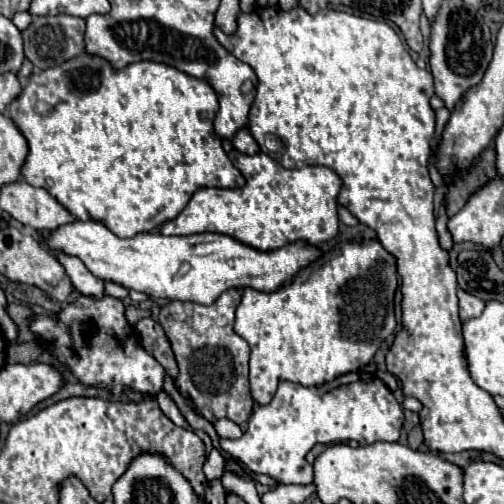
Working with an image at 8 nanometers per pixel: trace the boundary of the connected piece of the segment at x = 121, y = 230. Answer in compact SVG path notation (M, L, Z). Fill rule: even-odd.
M81 53L79 57L67 61L61 67L51 67L51 69L43 69L39 73L31 73L23 93L7 107L7 113L15 121L15 125L21 129L21 133L25 135L25 139L29 143L29 153L27 153L25 163L21 167L21 177L27 183L47 189L73 217L77 217L81 221L95 219L95 221L105 223L119 237L133 237L137 233L153 233L153 231L157 231L157 227L163 221L175 219L183 211L183 207L187 205L191 195L201 187L239 189L245 185L243 175L229 161L229 157L221 145L221 137L213 129L213 119L215 119L217 109L219 109L217 93L211 89L207 79L191 77L183 71L177 71L171 65L163 65L163 63L155 63L155 61L137 61L137 63L131 63L131 65L117 71L117 69L113 69L113 65L107 59L97 57L97 55L89 55L89 53ZM73 75L79 77L79 89L73 89L73 83L71 83Z

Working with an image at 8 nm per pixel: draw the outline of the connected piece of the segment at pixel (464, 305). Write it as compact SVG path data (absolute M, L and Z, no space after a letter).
M457 289L457 297L459 297L459 317L461 321L467 321L467 319L473 319L473 317L479 317L485 303L479 301L477 297L471 297L469 293L463 293L463 289Z

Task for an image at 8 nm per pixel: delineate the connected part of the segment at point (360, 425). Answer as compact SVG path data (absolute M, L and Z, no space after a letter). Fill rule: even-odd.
M355 371L317 387L303 387L289 381L279 383L273 401L255 407L243 437L221 439L221 449L249 471L269 475L279 485L309 485L313 481L313 467L305 461L305 455L313 445L345 441L371 445L375 441L397 441L401 425L403 409L387 385L377 375Z

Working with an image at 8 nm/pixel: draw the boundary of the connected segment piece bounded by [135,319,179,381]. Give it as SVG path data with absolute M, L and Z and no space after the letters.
M141 319L135 325L135 331L137 331L137 337L143 349L149 355L153 355L159 361L159 365L167 371L167 375L175 381L179 369L177 369L177 361L175 361L171 343L167 341L167 335L163 333L163 327L155 319Z

